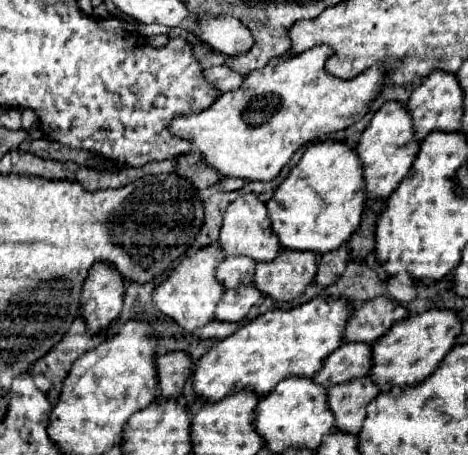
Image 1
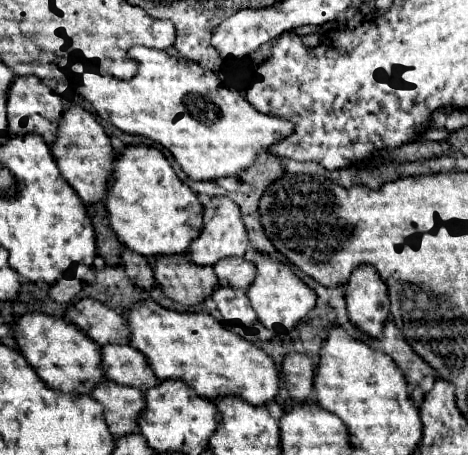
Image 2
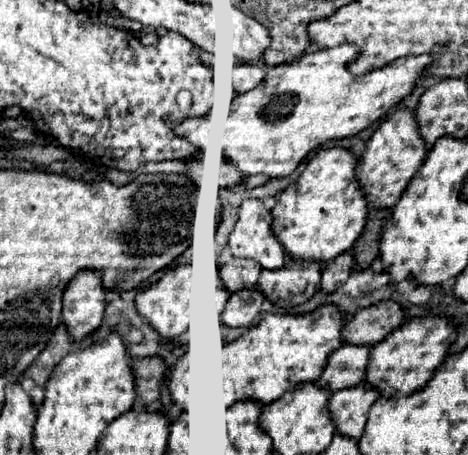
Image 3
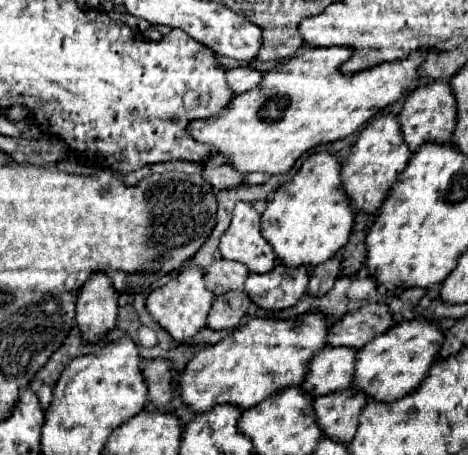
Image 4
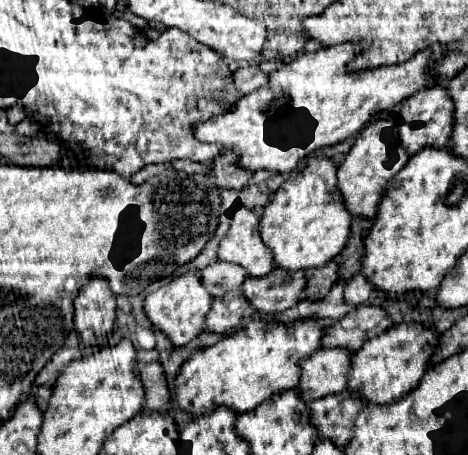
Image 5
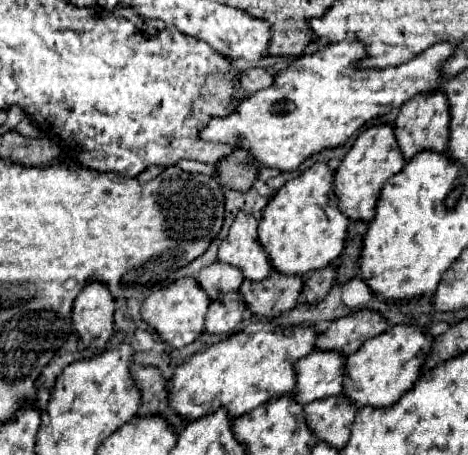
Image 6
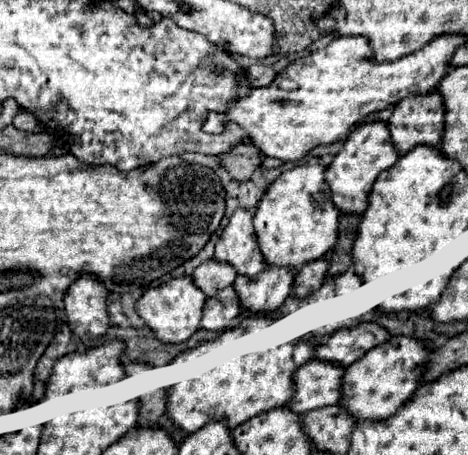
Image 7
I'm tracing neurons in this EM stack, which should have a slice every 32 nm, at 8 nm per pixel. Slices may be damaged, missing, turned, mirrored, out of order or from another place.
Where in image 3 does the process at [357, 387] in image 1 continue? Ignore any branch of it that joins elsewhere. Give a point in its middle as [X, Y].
[352, 408]

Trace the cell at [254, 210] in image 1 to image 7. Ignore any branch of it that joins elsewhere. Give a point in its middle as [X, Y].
[238, 244]

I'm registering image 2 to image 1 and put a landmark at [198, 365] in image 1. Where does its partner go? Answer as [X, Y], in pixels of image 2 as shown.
[269, 365]

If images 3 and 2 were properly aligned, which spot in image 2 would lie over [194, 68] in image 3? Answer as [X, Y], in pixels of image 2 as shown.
[266, 68]

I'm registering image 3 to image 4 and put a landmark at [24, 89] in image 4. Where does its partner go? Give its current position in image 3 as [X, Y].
[16, 89]

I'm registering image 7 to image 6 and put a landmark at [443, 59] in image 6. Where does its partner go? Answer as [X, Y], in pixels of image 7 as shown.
[441, 54]

